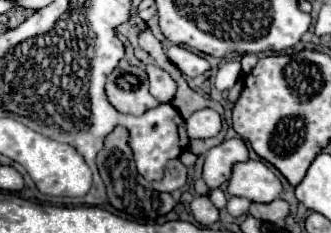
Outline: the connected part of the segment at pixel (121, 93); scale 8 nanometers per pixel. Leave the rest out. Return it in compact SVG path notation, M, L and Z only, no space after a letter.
M117 67L107 77L105 93L119 113L141 115L159 105L159 101L149 93L149 77L145 69L139 67Z

